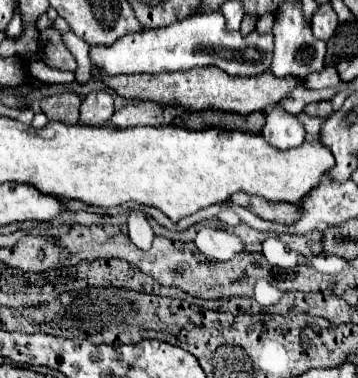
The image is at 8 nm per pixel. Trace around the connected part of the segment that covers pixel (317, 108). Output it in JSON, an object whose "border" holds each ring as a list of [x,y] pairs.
{"border":[[[318,101],[318,103],[310,103],[306,105],[304,113],[312,115],[312,117],[328,117],[332,113],[332,103],[330,101]]]}

